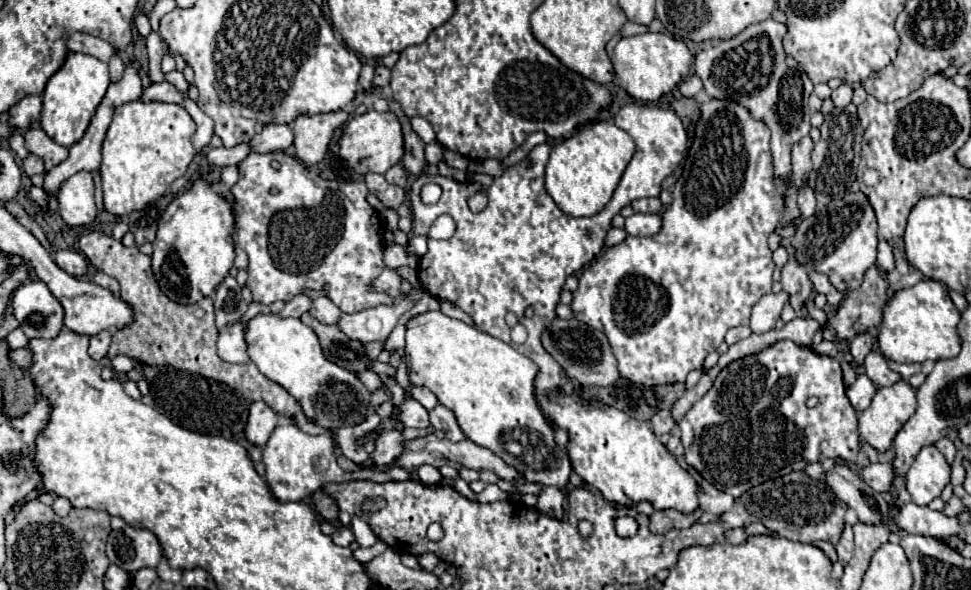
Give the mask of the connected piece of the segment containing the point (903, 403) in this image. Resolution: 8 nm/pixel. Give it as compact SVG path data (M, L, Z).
M897 381L889 387L877 387L871 405L859 413L859 435L879 453L887 451L895 433L915 413L915 389Z

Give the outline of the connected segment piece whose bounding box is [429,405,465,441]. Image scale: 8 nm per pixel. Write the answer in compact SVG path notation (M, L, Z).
M437 405L433 411L429 411L429 417L431 417L431 425L435 429L441 429L447 439L451 439L451 441L463 441L465 439L463 431L457 425L455 415L447 407Z

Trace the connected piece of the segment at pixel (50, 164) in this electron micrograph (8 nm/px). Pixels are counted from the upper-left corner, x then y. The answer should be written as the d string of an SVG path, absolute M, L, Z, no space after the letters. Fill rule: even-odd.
M41 127L27 129L23 137L25 137L27 151L43 159L45 173L49 173L55 165L59 165L61 161L65 161L67 155L69 155L69 149L63 147L63 145L57 145L51 137L47 137L47 133Z

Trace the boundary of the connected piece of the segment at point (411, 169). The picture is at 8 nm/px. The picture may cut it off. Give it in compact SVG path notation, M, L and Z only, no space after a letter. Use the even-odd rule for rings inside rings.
M389 99L389 111L395 113L401 121L401 127L403 127L403 139L405 139L405 153L403 153L403 167L407 169L407 173L413 173L413 175L419 175L425 165L427 165L427 159L423 155L423 149L425 149L425 143L421 141L421 137L413 131L411 123L409 123L409 117L401 111L399 103Z

